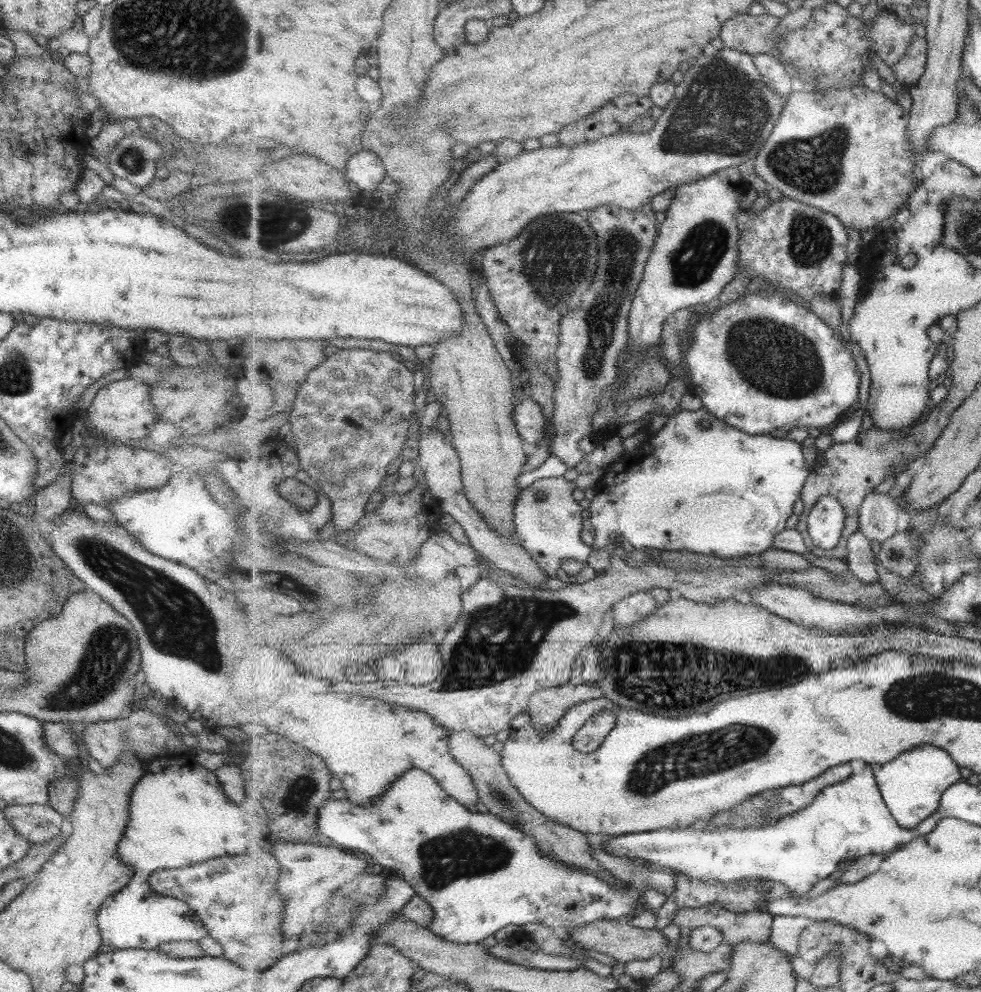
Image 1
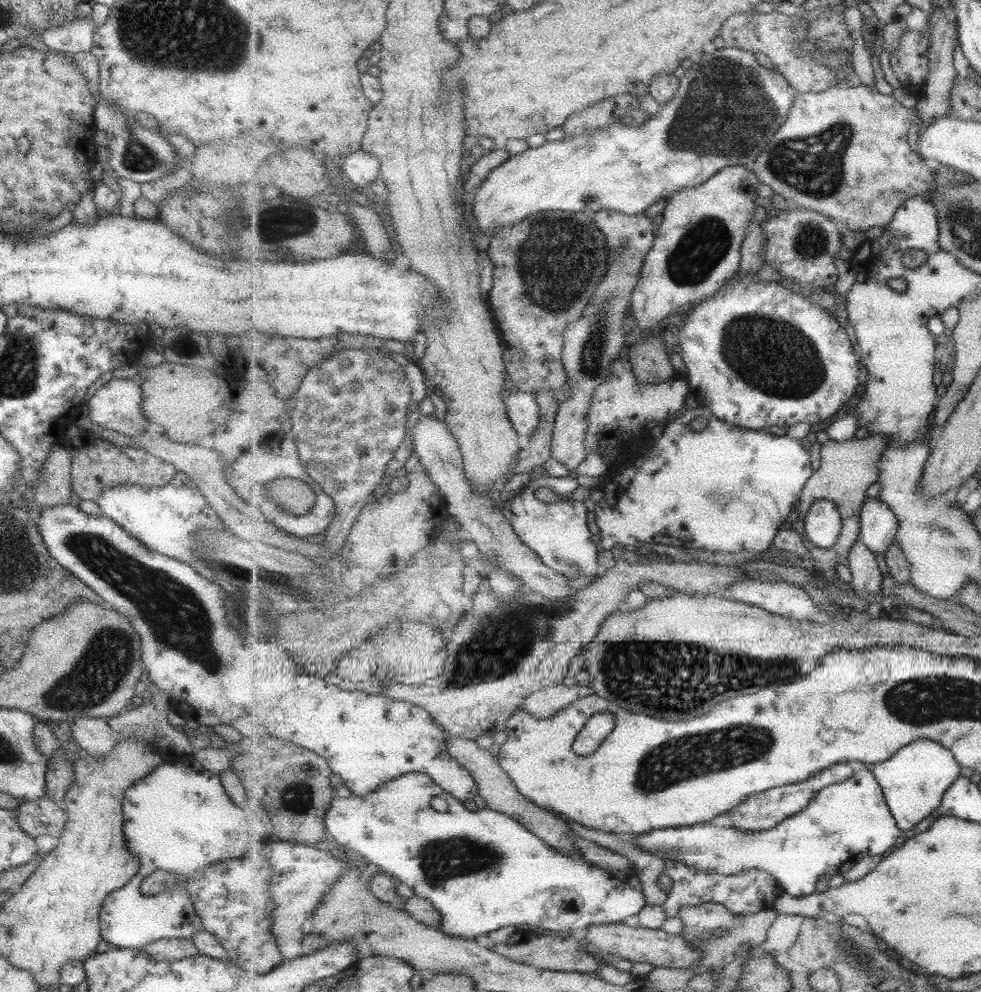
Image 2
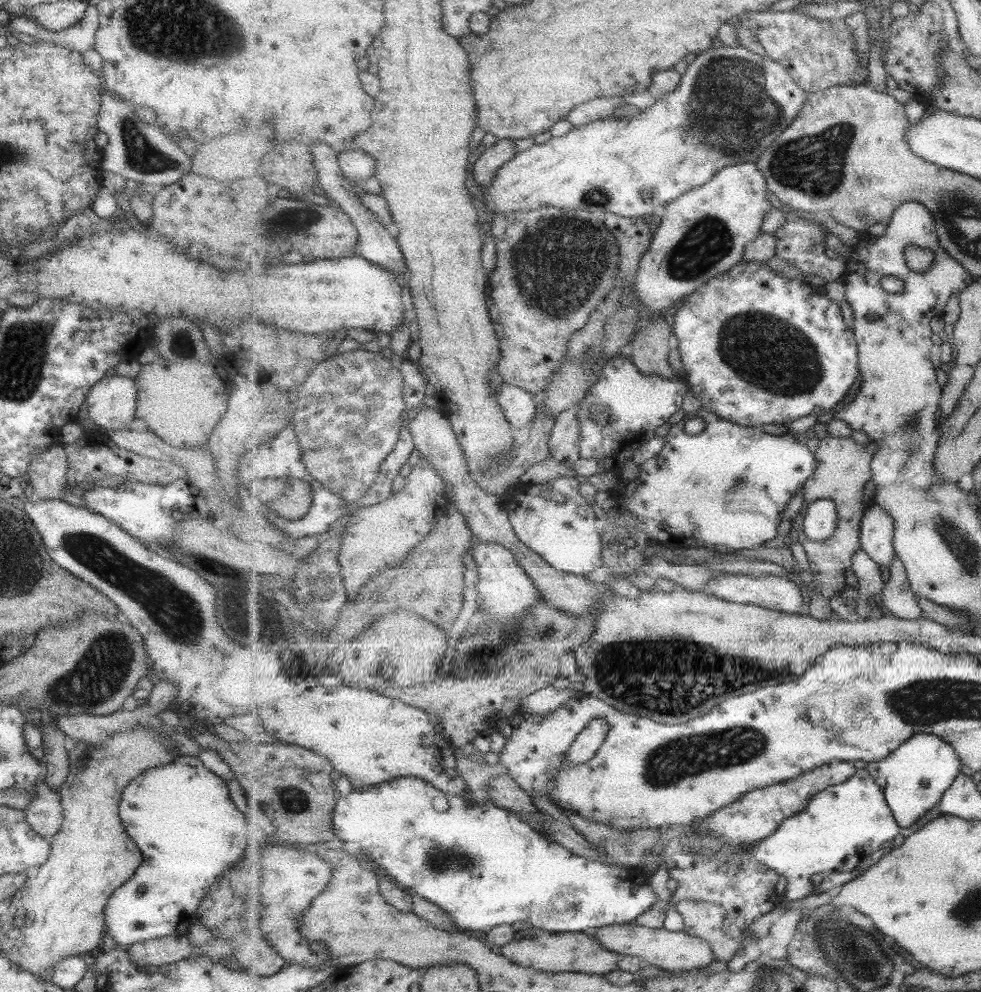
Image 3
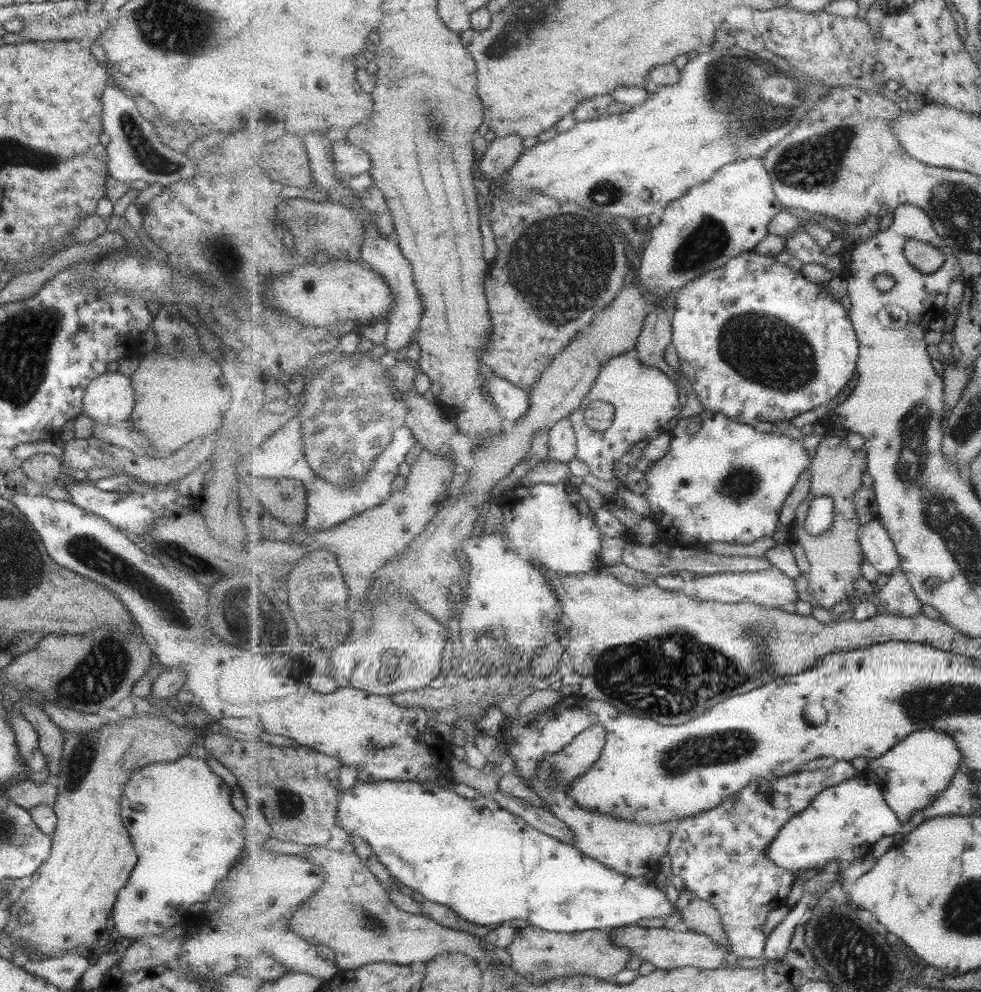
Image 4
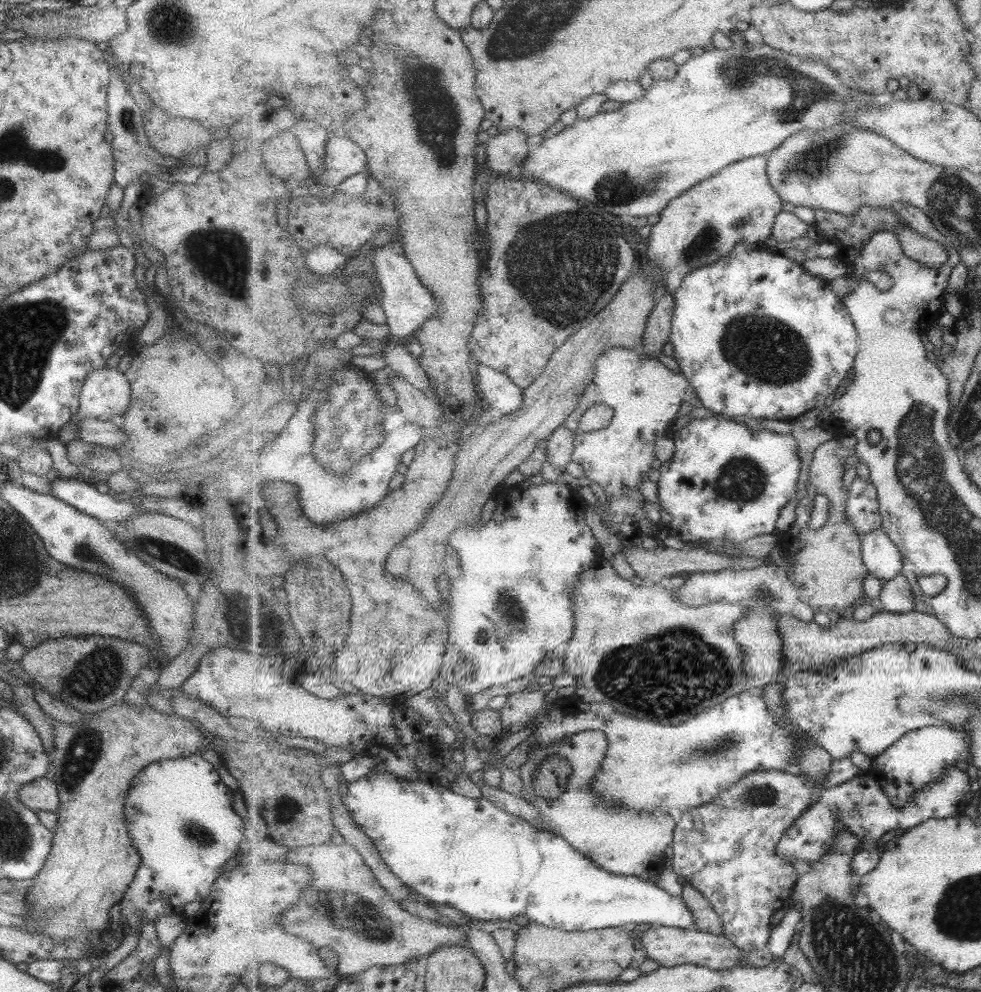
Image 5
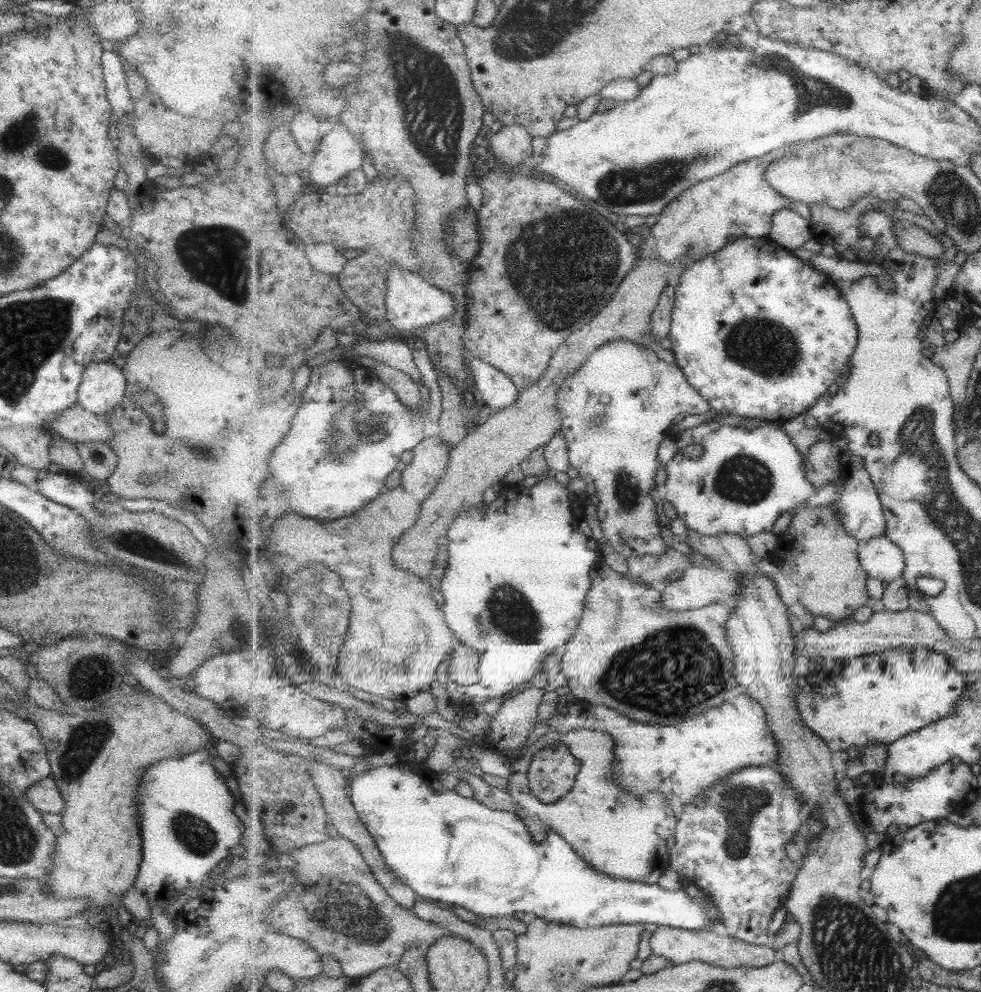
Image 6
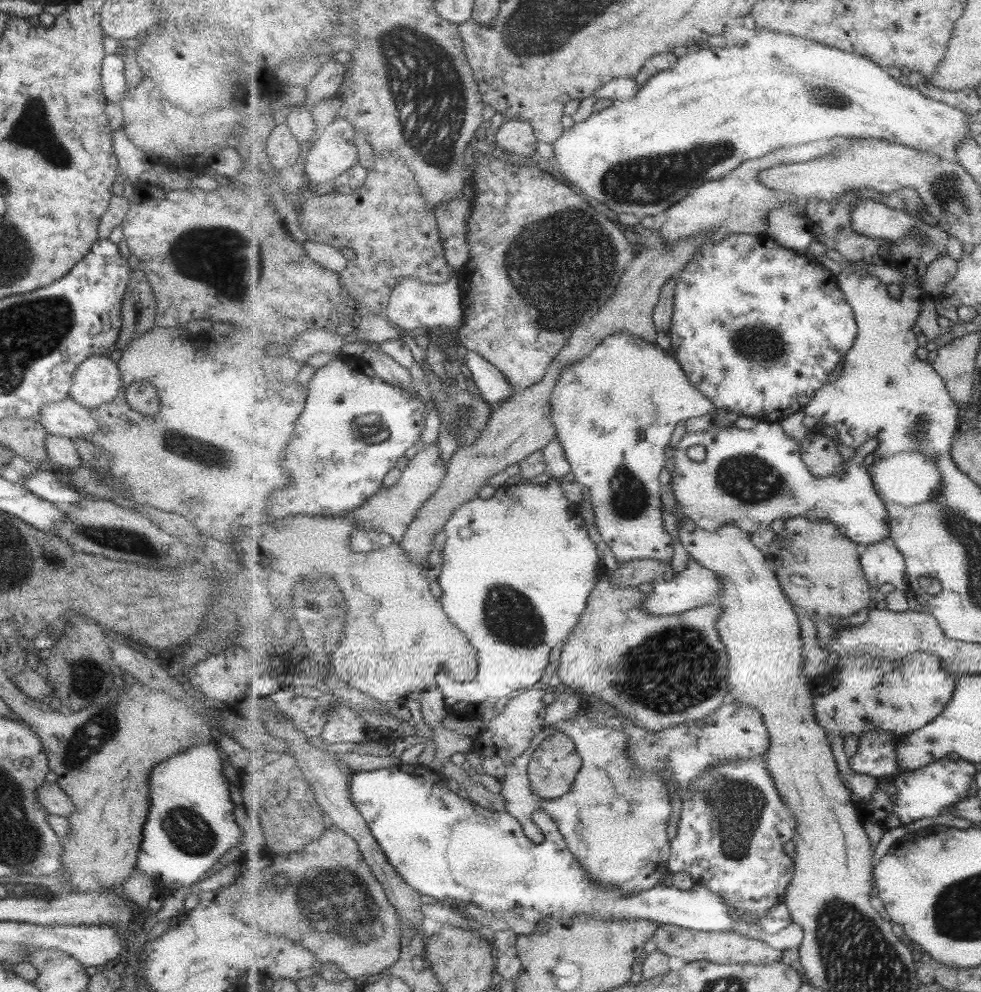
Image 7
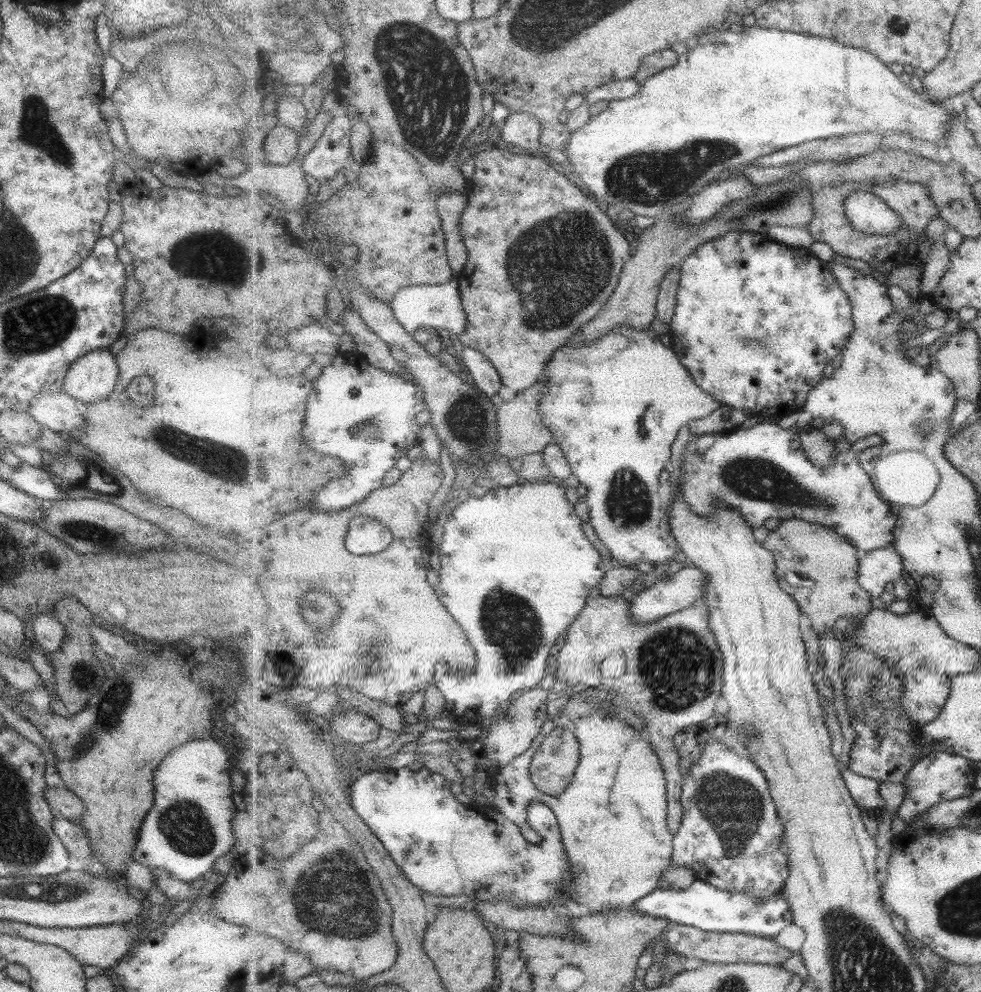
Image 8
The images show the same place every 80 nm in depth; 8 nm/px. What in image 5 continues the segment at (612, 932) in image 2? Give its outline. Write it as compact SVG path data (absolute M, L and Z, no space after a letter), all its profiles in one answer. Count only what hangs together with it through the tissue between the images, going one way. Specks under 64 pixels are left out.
M656 925L646 931L635 930L636 937L642 942L646 958L653 959L663 967L675 967L683 964L695 964L709 967L712 970L733 968L737 963L750 964L753 967L769 966L776 959L764 948L761 951L743 951L724 934L717 935L697 928L682 929L679 927Z

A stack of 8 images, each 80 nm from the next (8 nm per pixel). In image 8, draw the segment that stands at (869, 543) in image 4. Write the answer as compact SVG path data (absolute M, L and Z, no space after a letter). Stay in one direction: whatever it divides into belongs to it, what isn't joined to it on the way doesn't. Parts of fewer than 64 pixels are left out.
M893 545L872 551L858 550L858 557L859 582L871 596L881 596L885 586L892 582L894 598L907 600L911 586L904 580L903 559Z

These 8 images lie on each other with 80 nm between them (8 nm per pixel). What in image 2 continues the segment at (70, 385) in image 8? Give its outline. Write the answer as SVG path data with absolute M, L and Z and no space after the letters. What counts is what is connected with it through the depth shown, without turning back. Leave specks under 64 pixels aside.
M113 377L88 400L87 416L97 426L131 437L142 434L147 421L141 403L142 390L136 380Z

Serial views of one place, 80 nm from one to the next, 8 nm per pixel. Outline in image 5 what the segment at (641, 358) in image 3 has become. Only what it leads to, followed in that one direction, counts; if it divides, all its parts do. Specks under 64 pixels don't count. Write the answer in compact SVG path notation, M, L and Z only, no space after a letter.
M666 290L652 310L647 323L642 348L650 356L659 357L663 346L670 342L675 307L676 298L674 294Z

